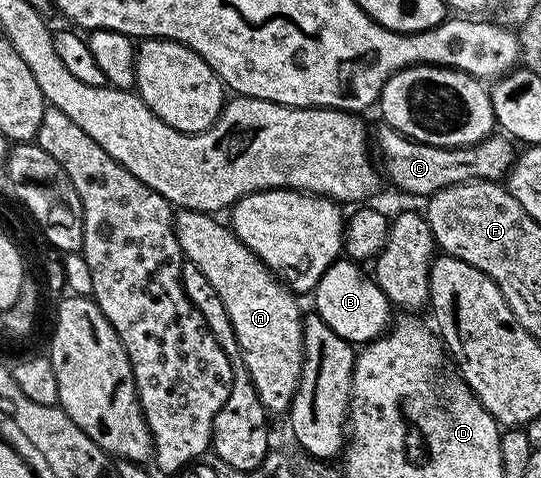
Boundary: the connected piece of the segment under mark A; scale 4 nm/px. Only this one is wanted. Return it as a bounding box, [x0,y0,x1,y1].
[173,208,303,417]

